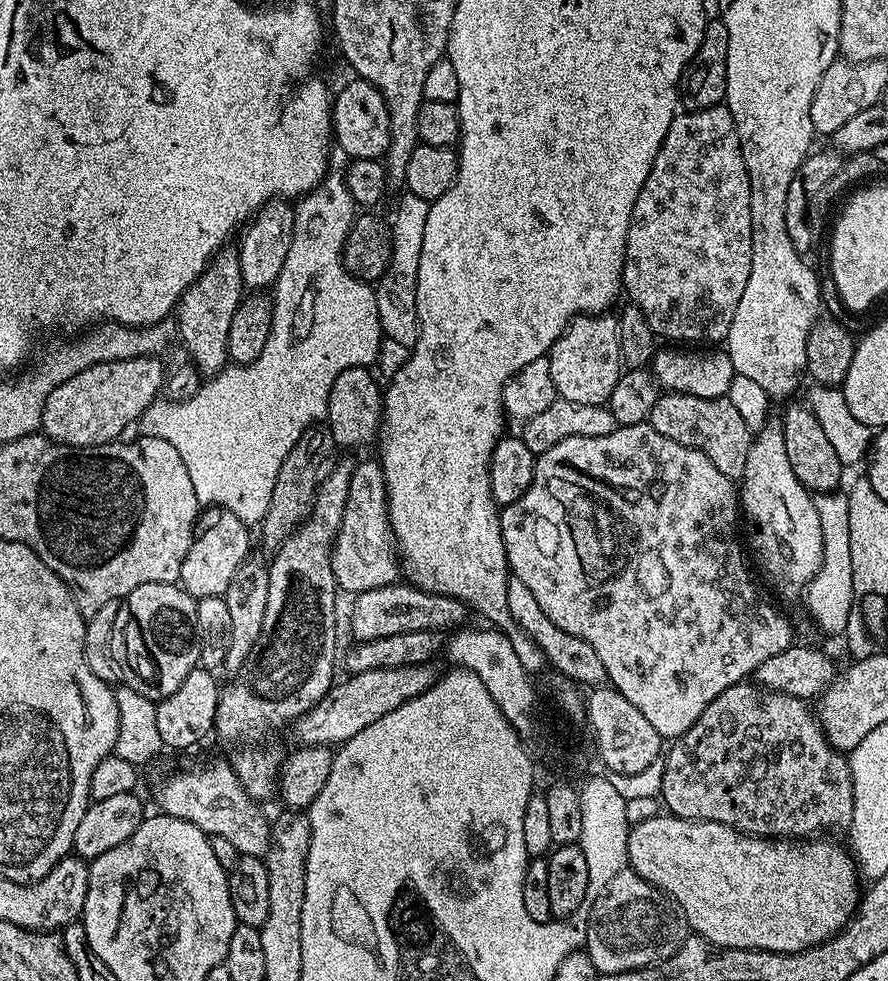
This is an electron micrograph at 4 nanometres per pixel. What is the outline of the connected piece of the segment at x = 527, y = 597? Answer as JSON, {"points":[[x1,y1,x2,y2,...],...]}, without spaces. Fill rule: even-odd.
{"points":[[509,579,506,602,510,606,512,624,524,631,523,635,532,641,535,648,542,650,545,661,551,667,553,664,568,679,565,681,581,680,582,683,588,684,587,686,600,686,607,681,606,666,602,666,602,661,599,660,593,648,587,642,582,642,582,638,574,638,574,634,566,634,566,630,554,626,554,622,546,618,542,606,538,606,534,594,530,594,530,590,521,580]]}

